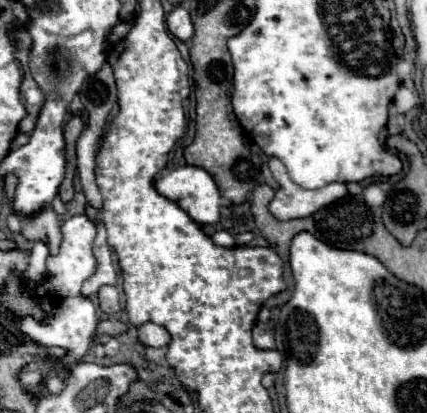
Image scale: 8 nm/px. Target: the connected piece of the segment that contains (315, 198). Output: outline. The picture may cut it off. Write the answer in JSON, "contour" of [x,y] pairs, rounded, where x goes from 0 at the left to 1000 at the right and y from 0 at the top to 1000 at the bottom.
{"contour":[[[632,385],[628,400],[632,400],[642,433],[656,448],[642,487],[632,492],[632,516],[642,525],[651,525],[656,535],[721,525],[721,521],[740,516],[745,506],[801,482],[815,467],[806,443],[773,443],[773,448],[759,448],[735,462],[707,458],[689,438],[679,438],[670,404],[660,400],[656,385]]]}

